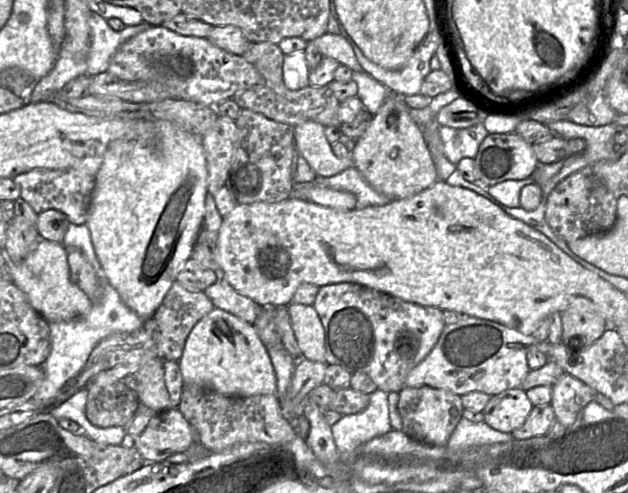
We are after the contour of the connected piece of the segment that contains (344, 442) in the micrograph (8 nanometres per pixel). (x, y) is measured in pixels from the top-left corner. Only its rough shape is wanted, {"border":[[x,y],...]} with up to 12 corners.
{"border":[[376,389],[331,432],[343,464],[362,444],[393,430],[388,393]]}

